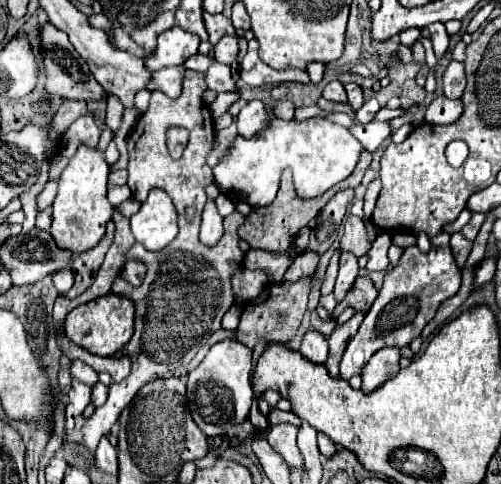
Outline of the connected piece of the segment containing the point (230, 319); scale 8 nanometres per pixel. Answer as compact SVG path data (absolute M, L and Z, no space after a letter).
M233 305L224 315L222 319L222 328L230 331L238 327L240 315L242 311L241 305Z

